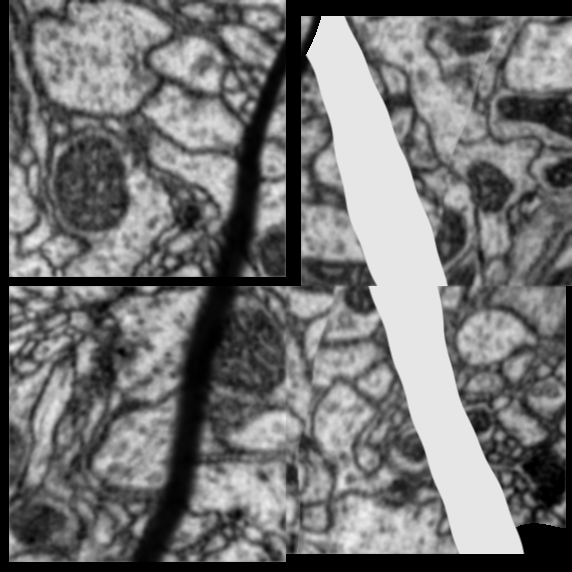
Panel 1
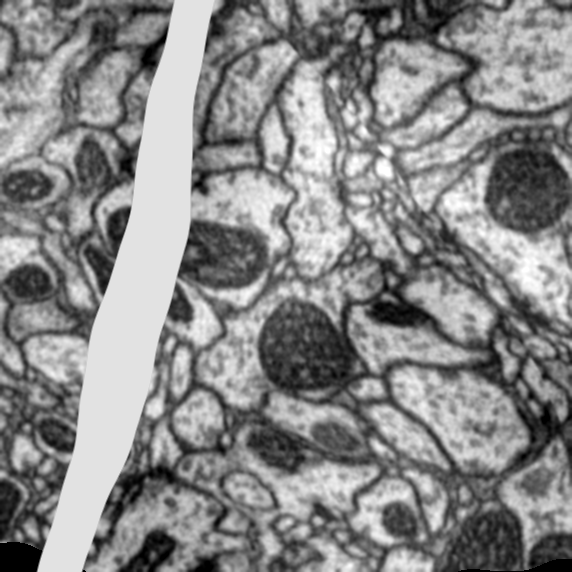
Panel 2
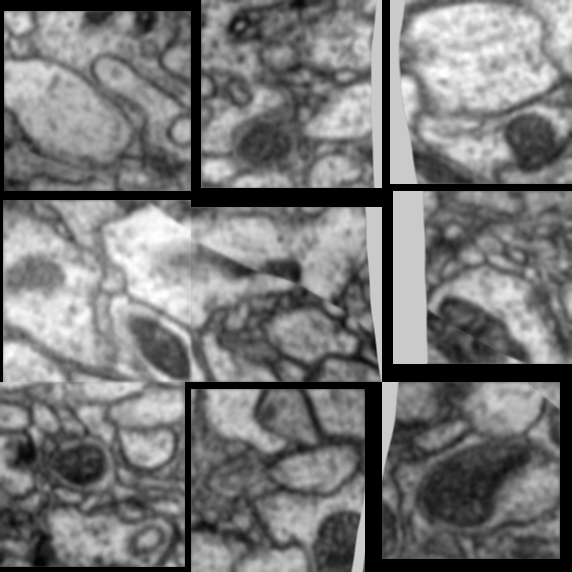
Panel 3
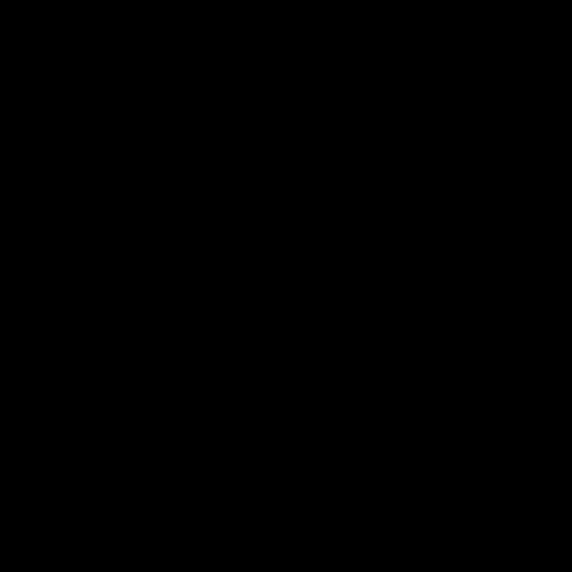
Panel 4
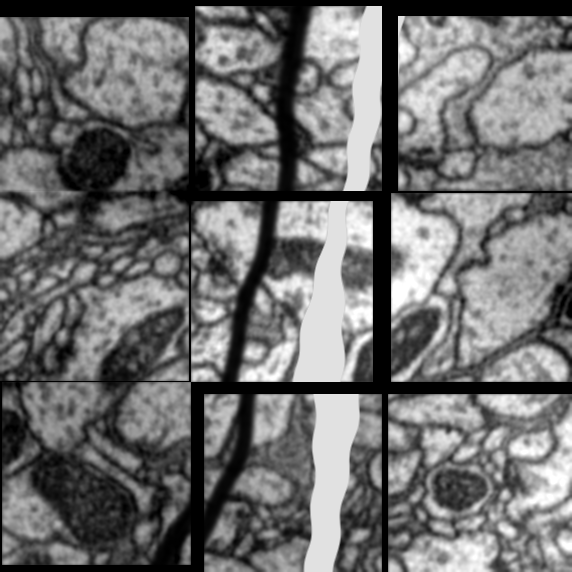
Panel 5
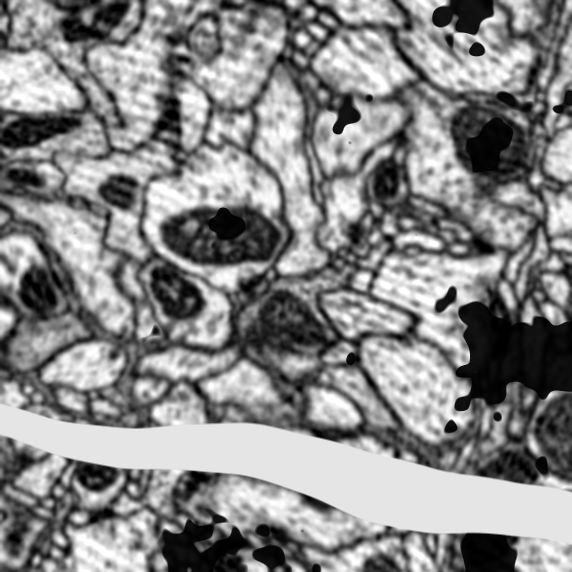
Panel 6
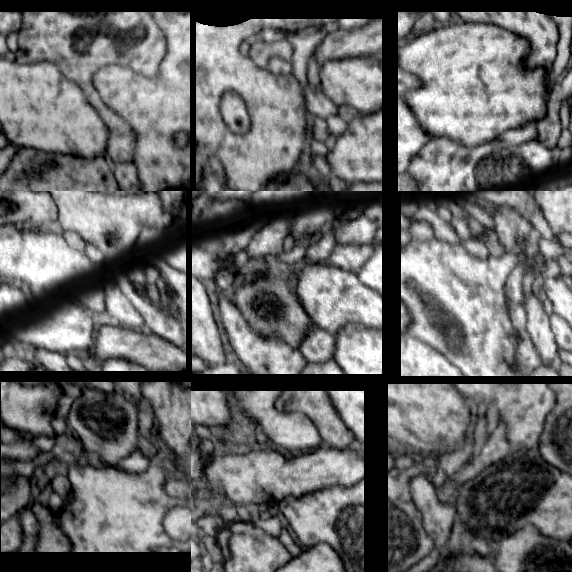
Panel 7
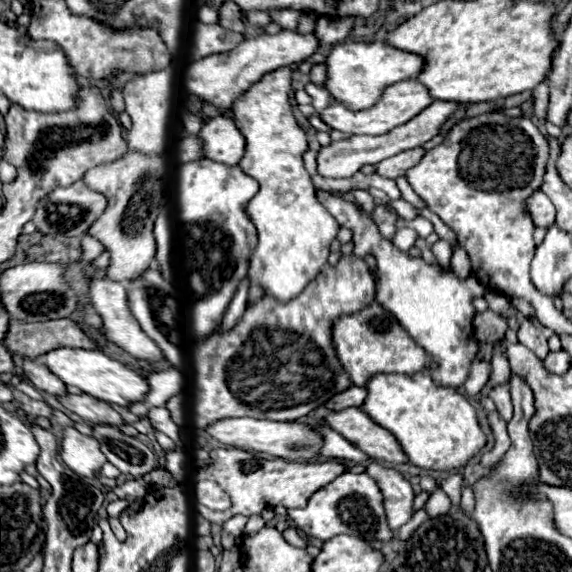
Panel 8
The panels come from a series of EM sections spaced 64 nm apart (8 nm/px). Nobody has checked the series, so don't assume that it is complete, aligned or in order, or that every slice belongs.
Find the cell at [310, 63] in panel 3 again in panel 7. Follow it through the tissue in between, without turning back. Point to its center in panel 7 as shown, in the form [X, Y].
[364, 84]

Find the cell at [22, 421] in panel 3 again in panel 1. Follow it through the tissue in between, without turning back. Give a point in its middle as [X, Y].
[548, 397]

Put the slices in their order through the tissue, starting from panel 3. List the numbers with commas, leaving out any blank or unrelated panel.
3, 5, 7, 6, 1, 8, 2

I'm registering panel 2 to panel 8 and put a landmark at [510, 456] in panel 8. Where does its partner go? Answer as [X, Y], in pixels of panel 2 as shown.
[545, 454]

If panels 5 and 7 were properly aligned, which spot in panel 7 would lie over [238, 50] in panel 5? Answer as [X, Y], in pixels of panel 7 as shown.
[344, 81]

